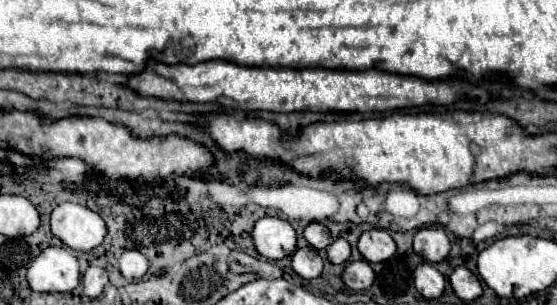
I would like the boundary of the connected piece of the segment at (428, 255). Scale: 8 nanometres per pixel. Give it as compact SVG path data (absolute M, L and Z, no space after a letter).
M425 227L415 233L413 249L429 263L443 261L449 253L449 239L441 227Z

